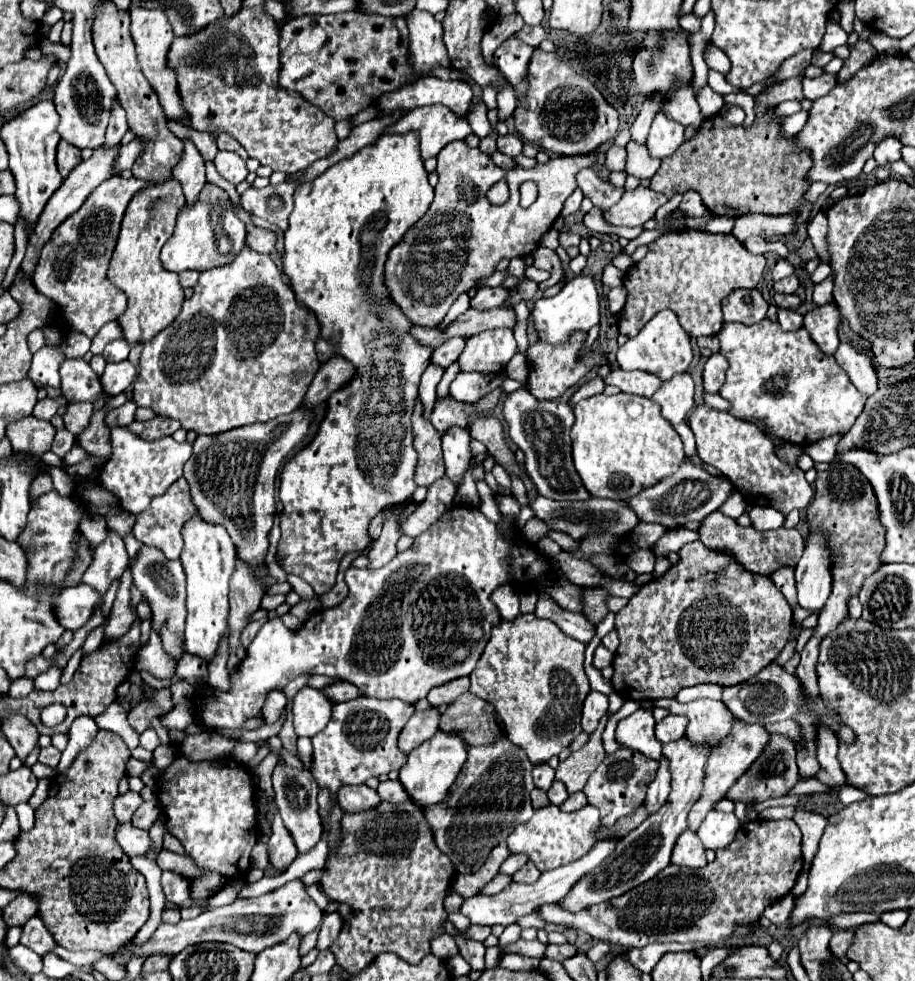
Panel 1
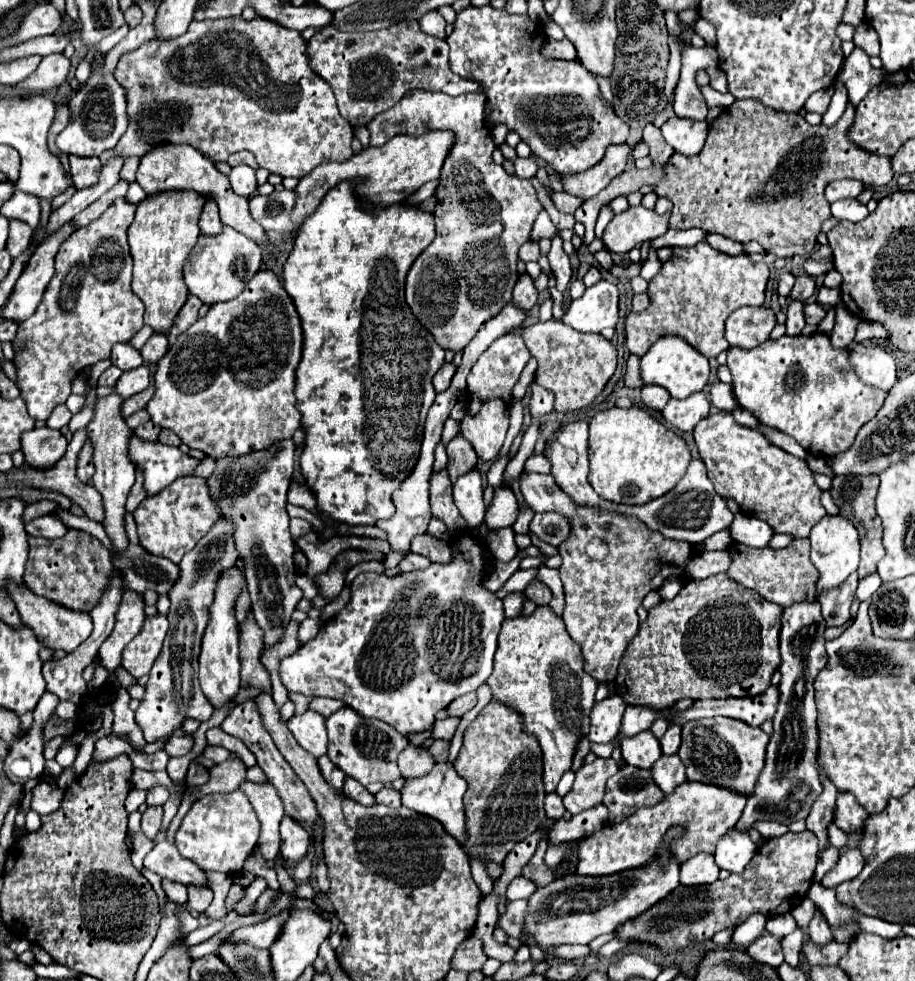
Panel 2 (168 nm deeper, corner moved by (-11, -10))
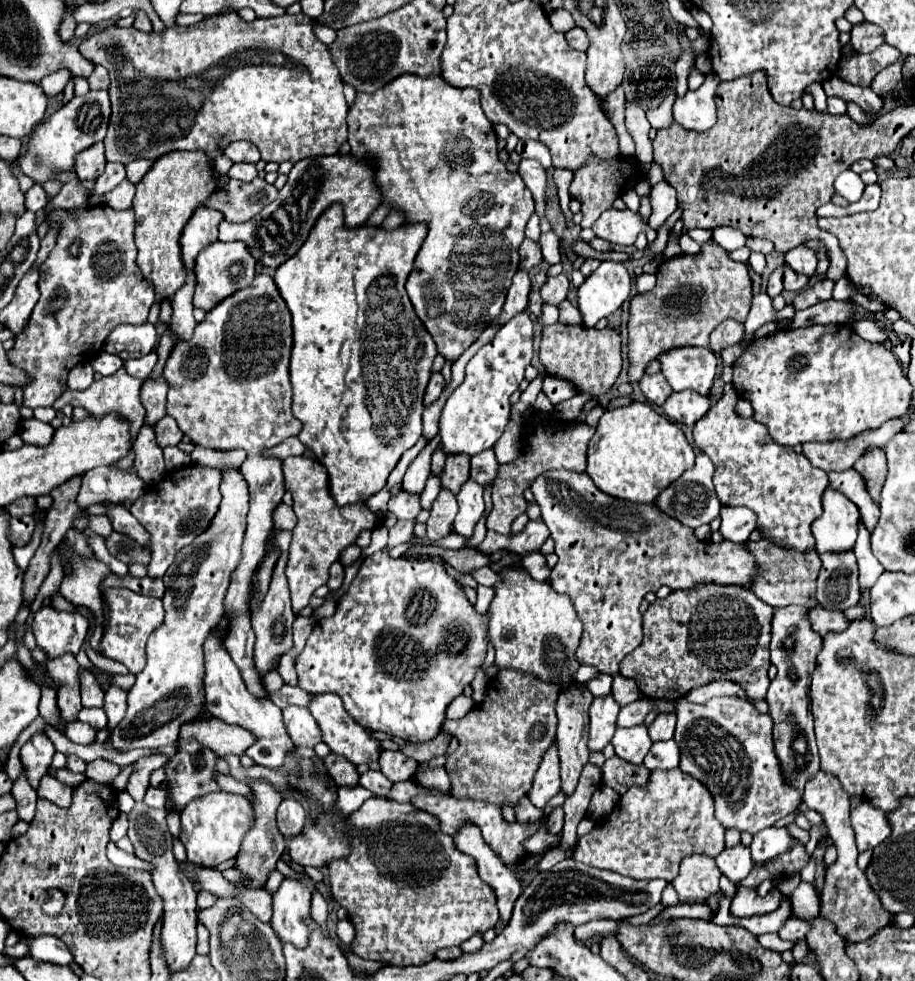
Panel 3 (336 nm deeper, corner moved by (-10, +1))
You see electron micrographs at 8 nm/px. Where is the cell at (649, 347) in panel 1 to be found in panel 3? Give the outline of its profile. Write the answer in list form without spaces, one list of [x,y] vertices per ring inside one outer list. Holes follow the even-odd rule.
[[[679,347],[661,353],[657,359],[661,361],[661,373],[673,391],[693,389],[701,395],[709,395],[717,367],[717,359],[711,349]]]

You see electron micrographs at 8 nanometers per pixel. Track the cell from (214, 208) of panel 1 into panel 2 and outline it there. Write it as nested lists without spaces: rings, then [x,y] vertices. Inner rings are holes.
[[[226,228],[220,236],[200,236],[196,248],[192,248],[188,264],[184,266],[184,280],[192,296],[200,298],[204,304],[212,306],[216,302],[228,302],[236,298],[248,284],[248,280],[260,270],[262,250],[260,246],[236,232],[234,228]]]

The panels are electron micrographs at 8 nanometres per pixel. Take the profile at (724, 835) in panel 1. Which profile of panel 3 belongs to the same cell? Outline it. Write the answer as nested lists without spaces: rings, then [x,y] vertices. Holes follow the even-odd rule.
[[[739,843],[735,847],[725,847],[719,853],[719,857],[715,857],[715,861],[717,861],[721,873],[731,879],[731,883],[739,883],[741,879],[745,879],[753,867],[749,847],[745,847],[743,843]]]

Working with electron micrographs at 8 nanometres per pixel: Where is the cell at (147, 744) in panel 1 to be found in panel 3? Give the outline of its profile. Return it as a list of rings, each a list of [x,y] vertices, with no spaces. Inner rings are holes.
[[[215,717],[209,721],[191,721],[181,725],[179,739],[195,739],[209,747],[215,755],[243,755],[245,749],[255,742],[254,734],[247,729],[239,729],[239,725],[227,725]]]

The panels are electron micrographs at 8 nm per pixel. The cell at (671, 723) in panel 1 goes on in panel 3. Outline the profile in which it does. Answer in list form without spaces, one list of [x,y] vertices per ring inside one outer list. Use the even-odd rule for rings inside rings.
[[[657,715],[657,719],[649,725],[651,741],[667,741],[675,731],[675,715]]]

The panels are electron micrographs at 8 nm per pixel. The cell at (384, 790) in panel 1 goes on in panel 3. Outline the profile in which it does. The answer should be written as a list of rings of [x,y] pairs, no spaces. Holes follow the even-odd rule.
[[[369,769],[367,773],[361,775],[359,785],[365,787],[365,789],[369,789],[369,791],[371,791],[373,795],[377,795],[377,797],[387,797],[387,793],[389,793],[391,787],[393,787],[393,783],[391,783],[381,771],[373,771],[373,769]]]

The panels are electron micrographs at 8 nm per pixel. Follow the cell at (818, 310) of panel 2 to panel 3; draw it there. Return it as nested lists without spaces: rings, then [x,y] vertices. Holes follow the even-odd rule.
[[[827,299],[827,301],[821,301],[819,305],[811,305],[807,309],[797,311],[793,317],[793,327],[809,327],[815,323],[843,325],[843,323],[847,323],[849,317],[853,317],[853,311],[855,311],[855,307],[849,307],[849,303],[845,303],[845,301]]]

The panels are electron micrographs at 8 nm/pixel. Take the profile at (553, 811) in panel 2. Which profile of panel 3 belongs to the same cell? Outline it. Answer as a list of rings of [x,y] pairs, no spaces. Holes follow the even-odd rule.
[[[555,807],[549,817],[549,831],[559,833],[563,827],[563,807]]]

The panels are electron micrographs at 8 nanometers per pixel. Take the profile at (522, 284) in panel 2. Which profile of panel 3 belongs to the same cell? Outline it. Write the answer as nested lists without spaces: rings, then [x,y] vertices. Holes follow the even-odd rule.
[[[525,239],[523,241],[523,245],[521,245],[521,249],[519,249],[519,255],[521,255],[521,263],[519,263],[519,269],[523,269],[523,271],[533,271],[535,267],[539,267],[541,265],[541,247],[539,247],[539,243],[533,243],[533,241],[529,241],[529,239]]]

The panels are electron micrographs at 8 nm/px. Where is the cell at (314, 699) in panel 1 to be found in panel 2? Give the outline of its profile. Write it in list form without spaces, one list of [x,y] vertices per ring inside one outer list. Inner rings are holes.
[[[312,710],[304,712],[304,714],[294,714],[288,722],[288,730],[292,732],[292,736],[296,738],[296,742],[310,752],[312,756],[320,758],[326,754],[326,746],[328,746],[328,736],[326,736],[326,728],[324,728],[324,718]]]

